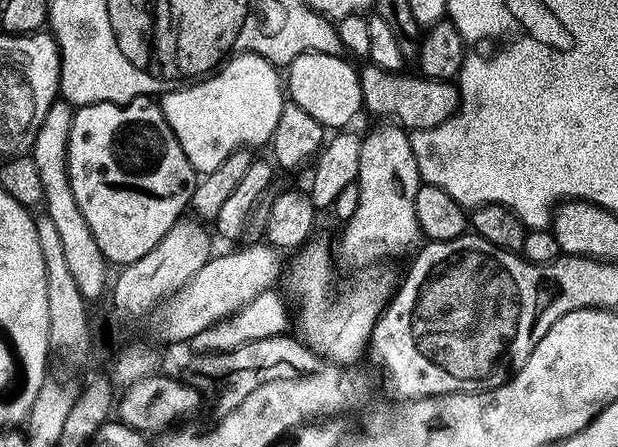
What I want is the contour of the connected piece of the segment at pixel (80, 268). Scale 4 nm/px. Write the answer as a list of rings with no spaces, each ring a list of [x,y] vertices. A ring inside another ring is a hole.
[[[63,100],[53,102],[38,128],[30,155],[37,164],[44,185],[42,206],[54,220],[55,229],[62,240],[67,267],[70,268],[83,298],[92,300],[102,297],[103,294],[105,297],[104,281],[109,281],[110,263],[105,258],[102,248],[98,248],[98,240],[94,240],[94,232],[90,232],[90,224],[86,224],[86,216],[82,216],[82,208],[78,208],[78,200],[74,200],[74,192],[68,183],[68,132],[73,113],[74,108],[70,103]]]

